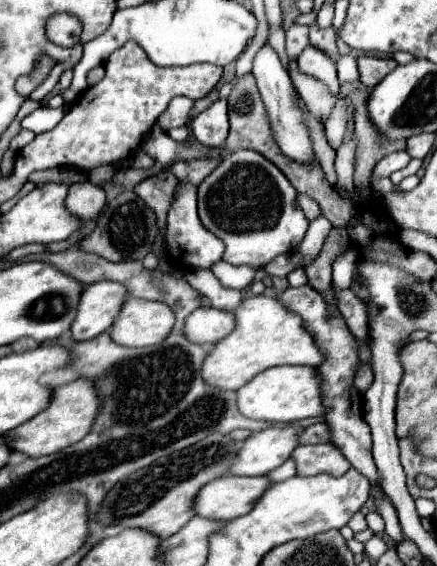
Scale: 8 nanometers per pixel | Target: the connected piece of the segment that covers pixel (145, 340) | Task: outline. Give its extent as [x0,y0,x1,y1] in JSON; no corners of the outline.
[108,297,174,347]

